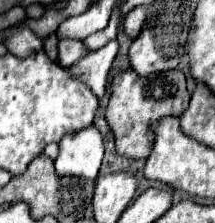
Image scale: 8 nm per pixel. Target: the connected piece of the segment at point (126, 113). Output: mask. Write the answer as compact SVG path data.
M134 69L116 75L112 81L110 103L106 107L106 121L114 133L116 149L124 157L148 159L154 143L154 125L164 117L180 117L188 109L188 101L190 93L186 89L186 77L178 69L152 73L148 77L136 75Z

